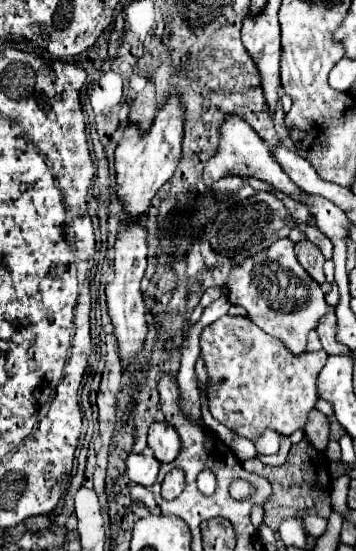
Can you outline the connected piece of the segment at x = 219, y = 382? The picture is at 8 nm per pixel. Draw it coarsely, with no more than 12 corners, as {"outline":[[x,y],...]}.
{"outline":[[248,317],[202,329],[212,417],[292,435],[326,351],[288,353]]}

